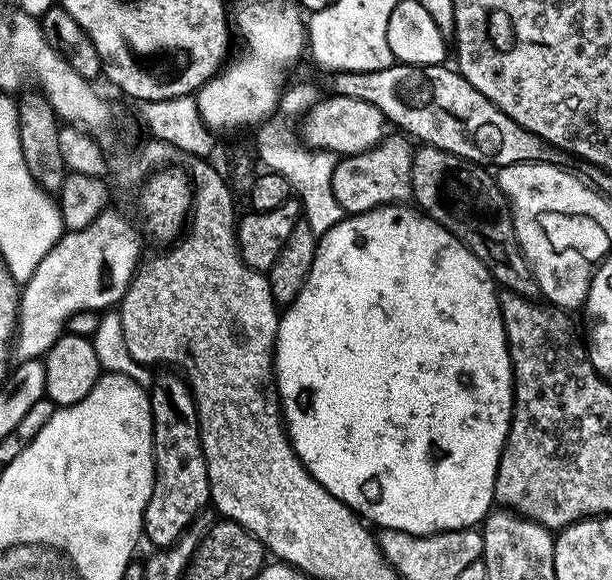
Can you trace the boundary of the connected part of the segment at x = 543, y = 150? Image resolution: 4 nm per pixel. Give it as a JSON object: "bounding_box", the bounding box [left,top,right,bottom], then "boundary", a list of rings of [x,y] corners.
{"bounding_box":[331,64,565,169],"boundary":[[[392,64],[389,68],[381,68],[373,72],[345,72],[338,71],[331,82],[335,94],[344,94],[357,100],[365,100],[373,104],[383,113],[384,119],[391,122],[392,127],[398,128],[404,135],[413,137],[416,141],[437,148],[442,151],[452,152],[470,162],[488,168],[499,169],[509,164],[523,162],[547,162],[562,165],[565,156],[562,151],[540,140],[535,133],[521,128],[515,121],[505,116],[487,97],[473,88],[465,80],[463,74],[456,69],[449,69],[448,65],[421,65],[405,66]]]}

